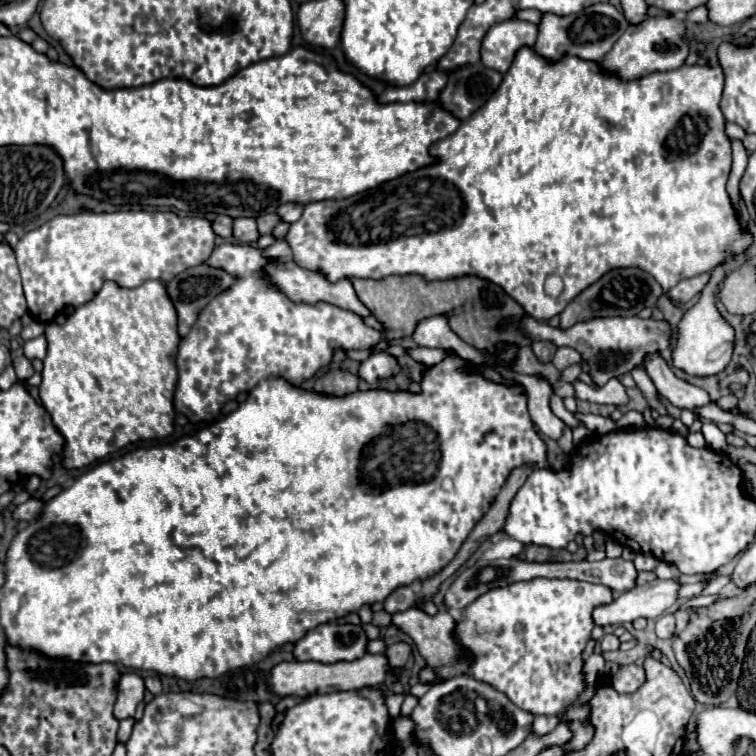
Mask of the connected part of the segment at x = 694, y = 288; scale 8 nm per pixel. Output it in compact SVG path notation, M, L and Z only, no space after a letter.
M702 273L702 275L698 275L698 277L684 279L684 281L680 281L678 285L674 285L674 287L668 291L668 295L670 295L670 299L688 301L688 299L696 297L696 295L706 287L708 281L710 281L710 273Z

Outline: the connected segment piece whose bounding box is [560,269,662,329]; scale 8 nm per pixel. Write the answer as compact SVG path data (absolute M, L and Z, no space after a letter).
M612 269L566 305L560 315L560 327L566 329L592 317L632 317L638 315L644 307L654 307L660 295L662 289L650 273L644 273L642 269Z

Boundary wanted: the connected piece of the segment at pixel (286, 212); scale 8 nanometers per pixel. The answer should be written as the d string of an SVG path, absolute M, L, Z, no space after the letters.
M288 203L288 205L280 205L278 207L278 215L282 221L288 221L288 223L294 223L300 219L300 213L304 211L304 205L296 205L296 203Z

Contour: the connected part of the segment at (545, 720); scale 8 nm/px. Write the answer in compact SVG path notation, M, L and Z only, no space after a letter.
M536 717L536 719L534 719L534 723L532 723L534 733L538 733L538 735L544 735L544 733L552 731L556 725L558 725L556 717Z

